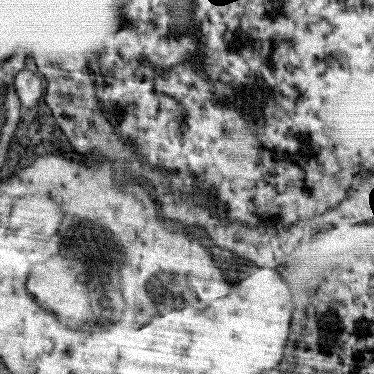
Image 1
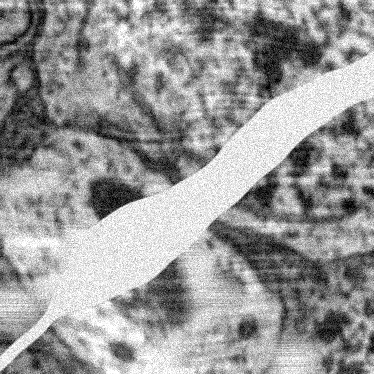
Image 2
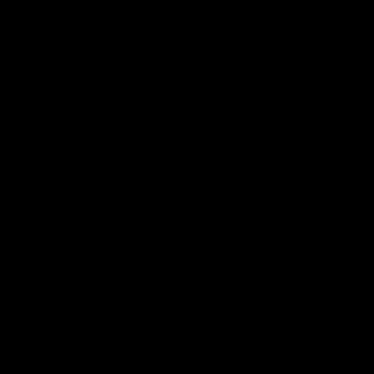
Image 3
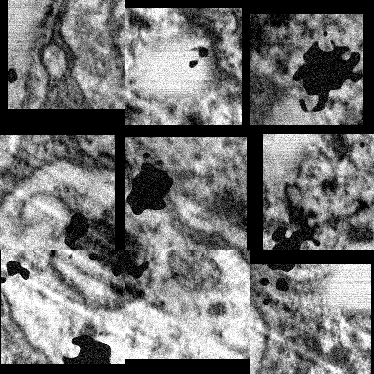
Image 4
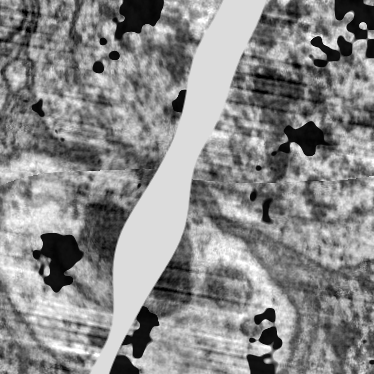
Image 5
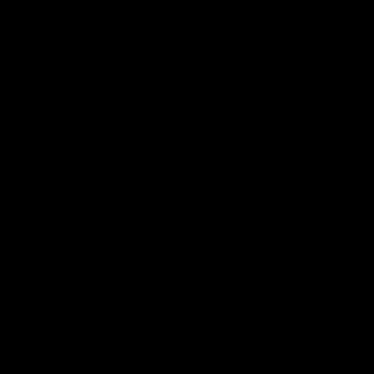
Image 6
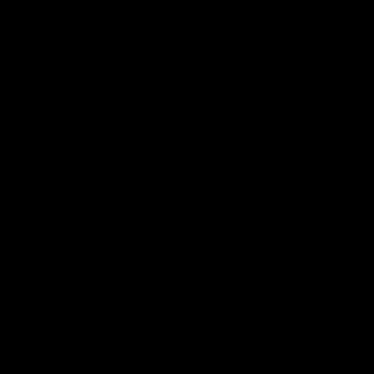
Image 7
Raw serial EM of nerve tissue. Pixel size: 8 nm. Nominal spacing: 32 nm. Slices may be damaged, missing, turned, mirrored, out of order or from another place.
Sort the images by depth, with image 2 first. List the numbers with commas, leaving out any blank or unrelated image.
2, 5, 4, 1

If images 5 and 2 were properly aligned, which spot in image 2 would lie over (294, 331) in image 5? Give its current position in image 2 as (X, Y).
(285, 326)

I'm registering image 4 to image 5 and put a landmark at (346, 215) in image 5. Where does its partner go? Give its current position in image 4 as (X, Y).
(326, 222)

